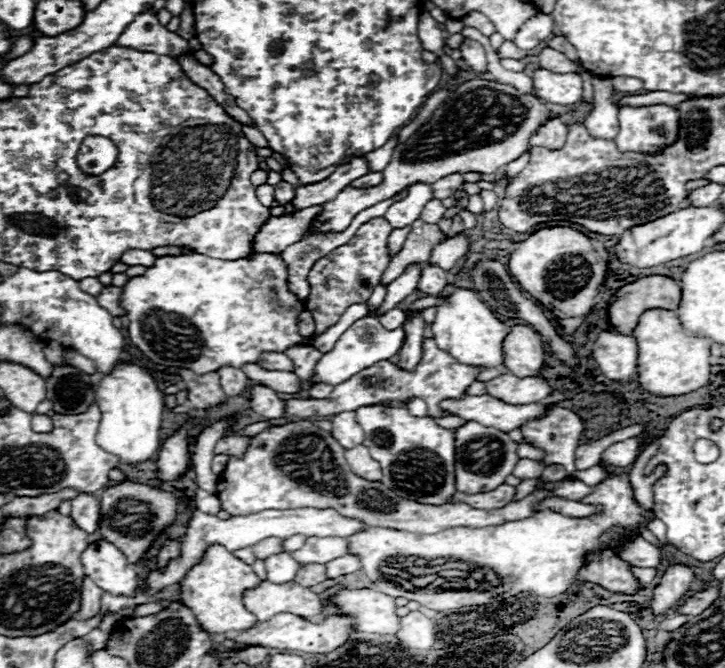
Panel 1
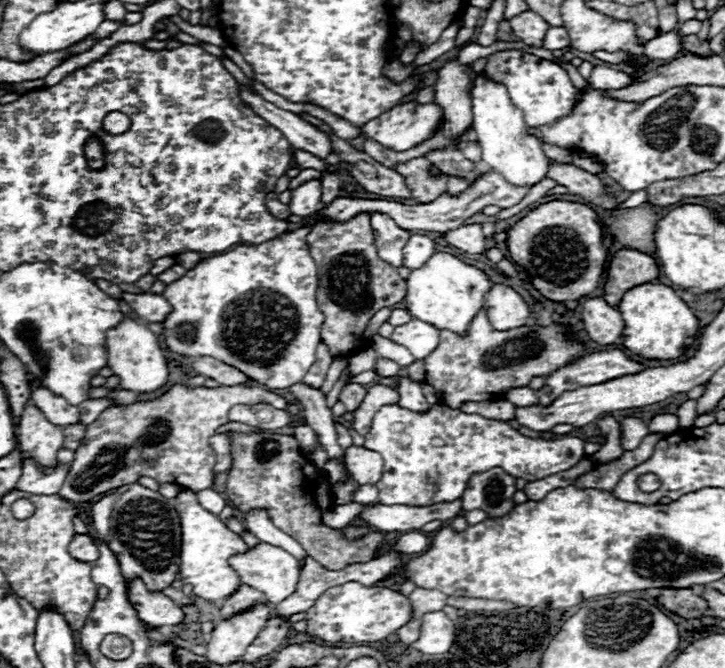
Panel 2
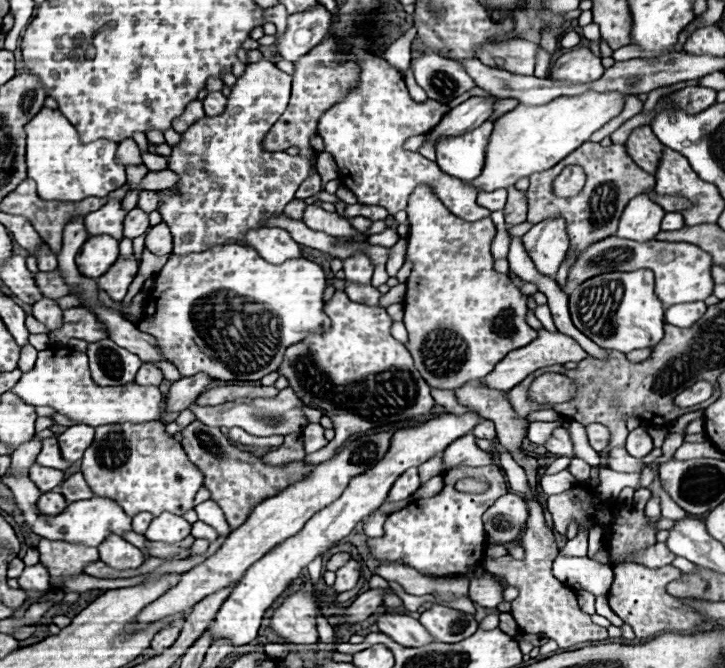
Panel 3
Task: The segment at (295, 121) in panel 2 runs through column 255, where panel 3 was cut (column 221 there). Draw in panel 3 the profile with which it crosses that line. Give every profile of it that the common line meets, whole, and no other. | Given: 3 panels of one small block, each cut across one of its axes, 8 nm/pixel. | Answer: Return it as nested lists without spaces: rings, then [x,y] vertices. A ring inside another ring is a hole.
[[[208,92],[208,96],[202,102],[204,102],[206,116],[214,116],[222,112],[222,108],[226,106],[226,96],[222,92]]]

